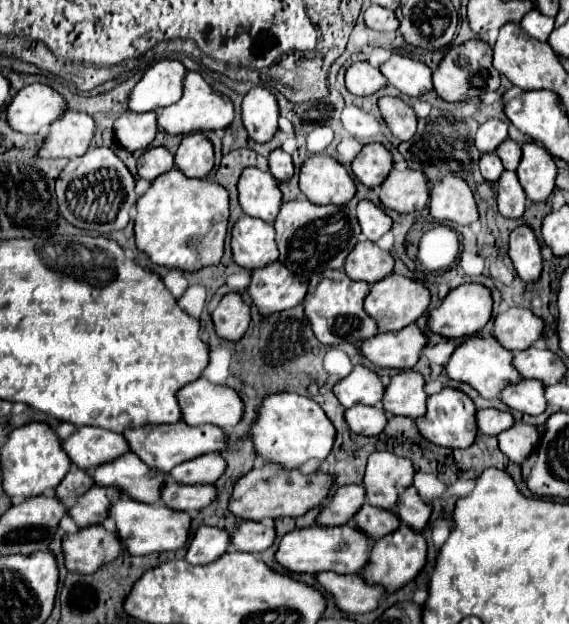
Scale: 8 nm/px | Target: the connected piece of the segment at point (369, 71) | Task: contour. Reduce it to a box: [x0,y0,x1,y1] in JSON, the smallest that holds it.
[346,63,386,95]

